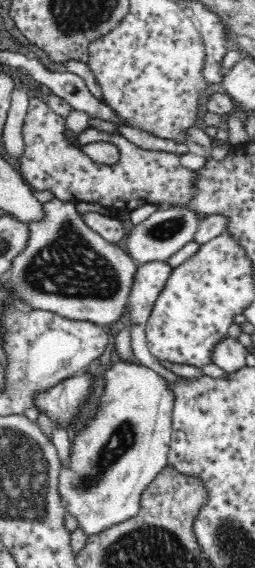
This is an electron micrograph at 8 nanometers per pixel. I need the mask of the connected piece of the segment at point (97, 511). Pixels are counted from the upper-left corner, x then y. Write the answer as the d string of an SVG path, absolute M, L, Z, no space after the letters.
M120 361L114 364L114 368L110 368L104 376L104 392L98 398L98 404L92 410L90 420L84 422L84 426L80 430L76 430L76 434L72 436L72 446L70 446L70 464L61 466L59 472L59 493L65 506L65 512L72 514L78 521L78 526L87 536L98 534L105 531L106 528L113 527L114 524L126 522L126 520L136 516L141 508L141 498L146 487L154 480L154 477L167 466L169 455L169 444L172 434L172 414L174 412L174 394L171 393L168 385L168 379L160 376L157 372L150 370L147 366L139 363Z

